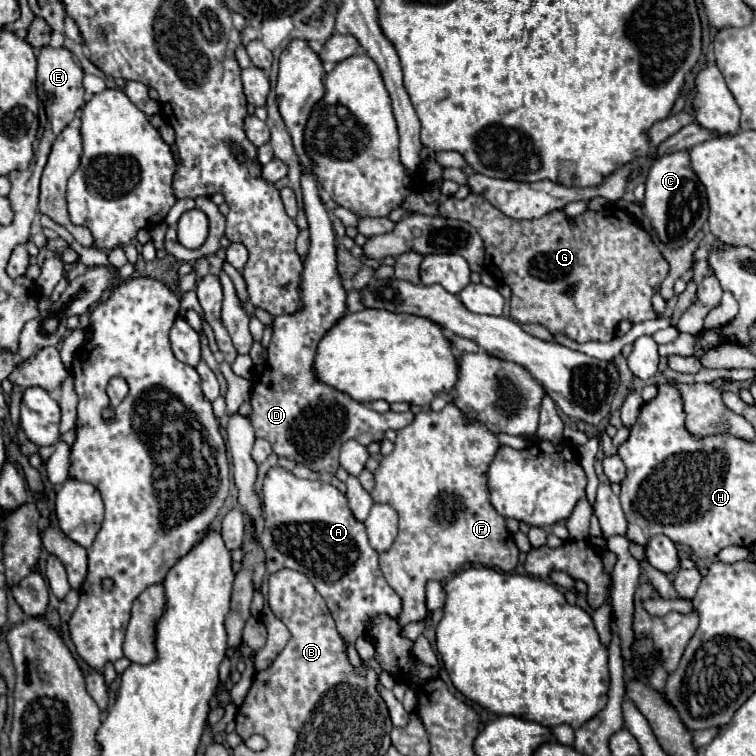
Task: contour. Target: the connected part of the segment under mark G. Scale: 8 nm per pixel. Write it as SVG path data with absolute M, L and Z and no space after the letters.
M470 193L466 199L448 197L440 205L440 215L466 221L478 231L486 247L484 269L510 285L510 315L520 323L540 323L550 333L562 331L570 339L586 343L610 341L622 319L640 323L658 317L652 307L652 295L668 275L668 261L662 257L652 237L640 227L638 219L622 207L612 205L602 211L584 211L574 219L574 225L562 211L552 211L540 219L516 221L492 207L492 203L482 195Z

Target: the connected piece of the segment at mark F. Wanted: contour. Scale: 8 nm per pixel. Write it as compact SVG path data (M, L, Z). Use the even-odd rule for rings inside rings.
M448 403L440 413L436 413L436 411L420 411L420 413L416 413L416 415L414 415L414 421L412 421L410 425L398 429L398 437L396 437L396 441L394 441L394 451L392 451L390 455L382 457L378 469L374 471L374 479L376 479L376 485L374 485L374 491L372 491L374 501L376 501L376 503L388 503L388 505L392 505L392 507L398 511L398 515L400 515L398 537L394 539L394 543L392 543L392 547L390 547L388 551L380 553L380 569L382 569L384 577L386 577L388 585L390 585L390 587L400 595L400 599L402 599L402 613L400 613L400 617L398 617L402 625L408 625L408 623L412 623L412 621L420 621L420 619L424 619L424 617L428 615L428 609L426 609L426 583L428 583L428 581L432 581L432 579L436 579L436 581L444 581L444 579L446 579L446 581L448 581L448 579L450 579L454 573L458 573L462 567L474 565L474 563L490 565L490 567L494 567L494 569L506 571L506 573L510 573L510 571L516 567L516 563L518 563L518 553L520 553L520 551L518 551L518 547L516 547L516 543L514 543L510 531L506 529L506 519L504 519L502 515L498 515L498 511L492 507L492 503L490 503L490 491L488 491L488 467L490 467L490 463L492 463L492 459L494 459L498 447L500 447L500 443L498 443L496 435L490 433L484 423L480 423L478 419L470 419L470 417L468 417L464 411L460 411L454 403Z

